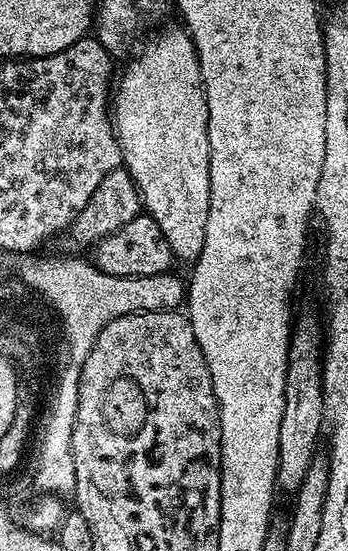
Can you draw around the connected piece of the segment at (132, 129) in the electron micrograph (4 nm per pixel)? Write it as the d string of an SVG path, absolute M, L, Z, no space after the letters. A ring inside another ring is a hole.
M158 31L153 41L130 62L115 84L111 119L121 144L121 158L140 192L143 208L161 228L172 255L179 261L196 261L205 245L209 213L209 107L201 59L188 31Z

